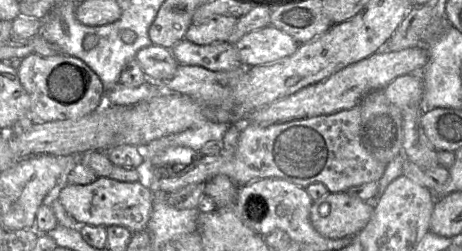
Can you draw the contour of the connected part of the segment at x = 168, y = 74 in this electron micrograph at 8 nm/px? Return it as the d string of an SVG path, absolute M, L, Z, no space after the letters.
M156 45L139 50L135 59L147 79L157 83L165 83L172 79L179 66L170 49Z

